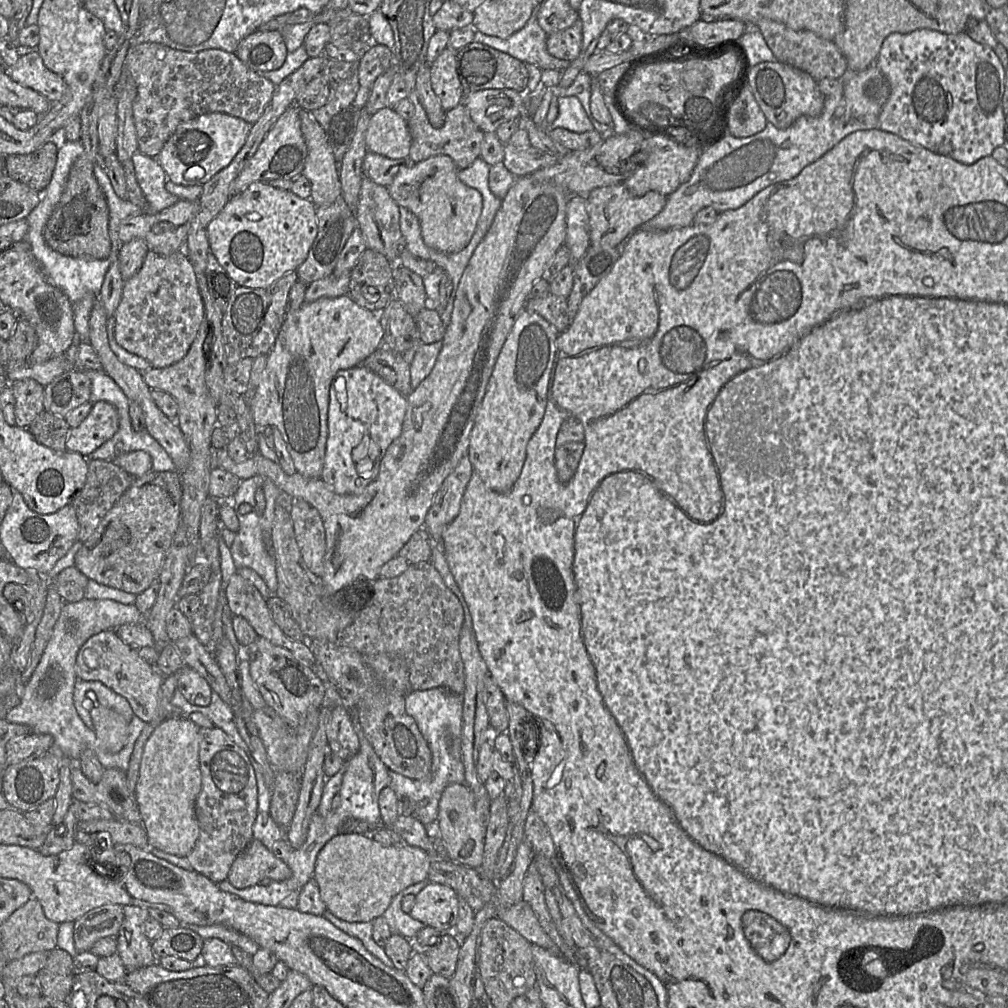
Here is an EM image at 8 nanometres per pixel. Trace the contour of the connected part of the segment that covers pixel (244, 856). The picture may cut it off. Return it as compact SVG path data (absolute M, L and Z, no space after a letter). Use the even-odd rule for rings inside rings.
M252 839L234 860L227 880L236 888L244 889L291 877L287 863L276 857L261 841Z

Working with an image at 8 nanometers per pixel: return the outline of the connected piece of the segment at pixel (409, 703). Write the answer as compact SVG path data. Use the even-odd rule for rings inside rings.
M443 688L411 691L404 696L404 707L417 723L432 754L431 770L422 781L414 780L418 788L416 810L412 816L426 827L435 822L438 806L444 789L450 784L465 784L465 770L462 761L462 696Z

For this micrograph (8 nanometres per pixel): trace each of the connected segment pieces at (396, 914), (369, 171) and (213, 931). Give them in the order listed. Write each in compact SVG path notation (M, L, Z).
M427 880L412 884L395 895L381 916L390 926L393 934L399 934L414 940L418 932L426 925L422 922L412 918L409 913L405 913L401 909L401 900L404 896L412 894L416 896L426 885Z
M367 151L362 164L363 175L376 184L389 186L394 176L401 169L410 168L415 162L410 158L390 159L388 157Z
M181 922L177 928L188 928L199 934L204 939L218 938L231 946L236 946L241 950L254 955L259 951L260 946L248 936L221 924L199 926Z

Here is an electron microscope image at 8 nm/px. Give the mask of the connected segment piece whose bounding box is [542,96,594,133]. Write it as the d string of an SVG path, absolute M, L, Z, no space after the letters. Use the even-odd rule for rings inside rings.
M563 96L556 99L558 115L553 123L546 125L543 131L548 133L555 128L564 128L575 133L584 133L594 130L585 109L575 96Z

